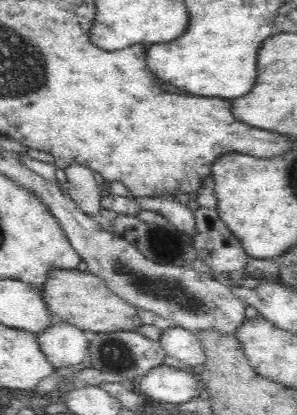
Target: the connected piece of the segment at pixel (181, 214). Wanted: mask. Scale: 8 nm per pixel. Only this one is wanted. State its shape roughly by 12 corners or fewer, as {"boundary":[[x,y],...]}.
{"boundary":[[173,194],[134,197],[140,210],[158,212],[195,235],[194,211]]}

